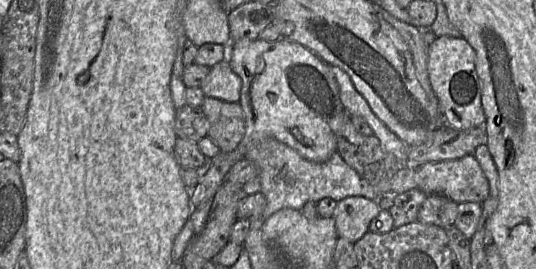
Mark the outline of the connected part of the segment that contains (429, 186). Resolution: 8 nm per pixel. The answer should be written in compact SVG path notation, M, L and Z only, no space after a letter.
M473 154L456 160L428 162L415 168L416 187L427 195L443 195L457 204L476 202L482 204L489 195L489 183Z

